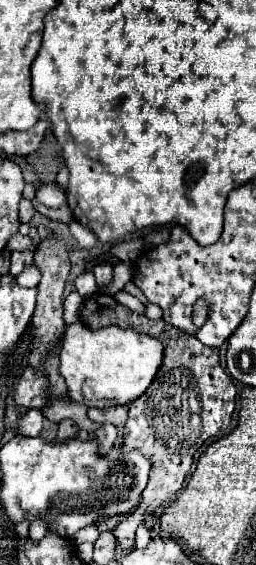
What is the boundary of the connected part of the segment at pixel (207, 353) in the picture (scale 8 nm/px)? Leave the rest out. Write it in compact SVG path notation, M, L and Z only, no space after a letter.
M94 292L92 296L84 298L80 312L80 322L90 330L100 330L106 326L132 328L164 344L162 366L148 390L128 404L130 410L124 424L122 450L138 450L152 462L150 480L146 490L142 492L142 502L114 528L118 544L122 548L134 548L136 528L178 494L196 450L206 440L218 436L218 432L230 426L232 412L236 408L236 388L234 382L220 368L218 348L204 346L196 336L184 334L184 330L178 330L176 326L168 326L162 324L162 320L150 320L146 316L140 316L118 304L110 294L102 292Z

